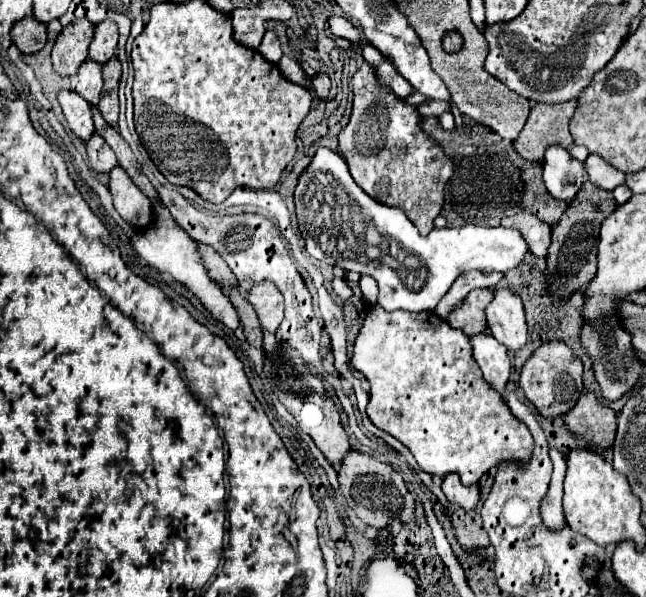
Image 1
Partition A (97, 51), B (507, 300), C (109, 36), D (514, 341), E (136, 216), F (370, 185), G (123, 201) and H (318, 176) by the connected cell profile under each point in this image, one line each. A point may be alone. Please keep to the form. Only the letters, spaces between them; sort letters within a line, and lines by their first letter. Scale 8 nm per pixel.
A C
B D
E G
F
H

